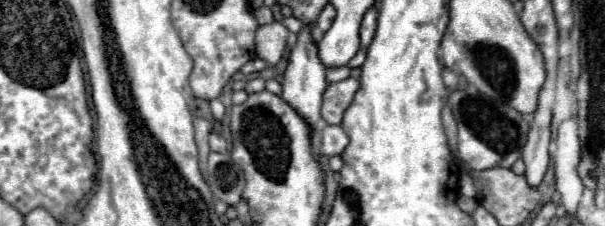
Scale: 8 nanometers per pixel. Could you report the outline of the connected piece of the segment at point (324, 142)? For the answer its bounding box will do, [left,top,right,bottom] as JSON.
[321,126,349,156]

